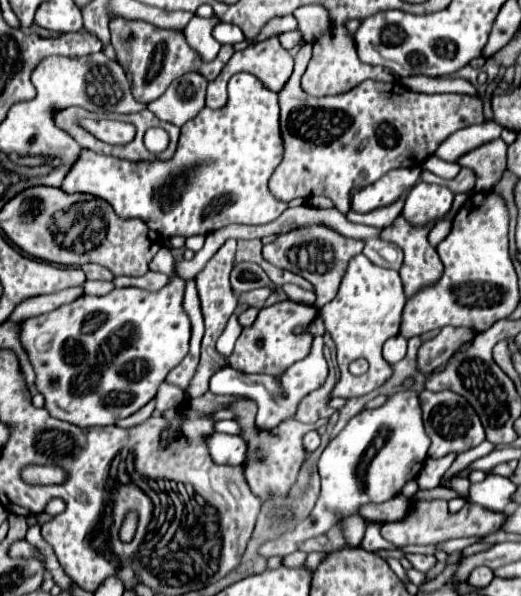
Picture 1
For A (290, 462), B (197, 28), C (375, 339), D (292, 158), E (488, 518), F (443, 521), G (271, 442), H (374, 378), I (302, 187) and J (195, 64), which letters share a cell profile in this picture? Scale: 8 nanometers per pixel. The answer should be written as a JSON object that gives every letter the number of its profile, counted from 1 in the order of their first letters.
{"A":1,"B":2,"C":3,"D":4,"E":5,"F":5,"G":1,"H":3,"I":4,"J":6}

